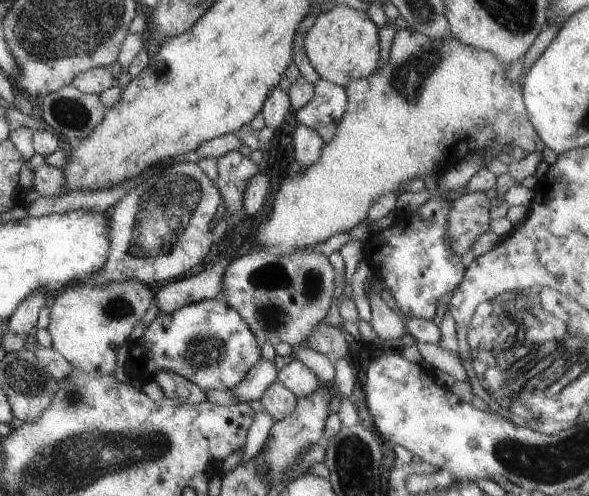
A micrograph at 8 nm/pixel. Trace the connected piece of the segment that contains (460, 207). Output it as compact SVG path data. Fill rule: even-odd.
M484 192L464 194L452 202L448 217L448 247L462 256L489 230L492 205Z

